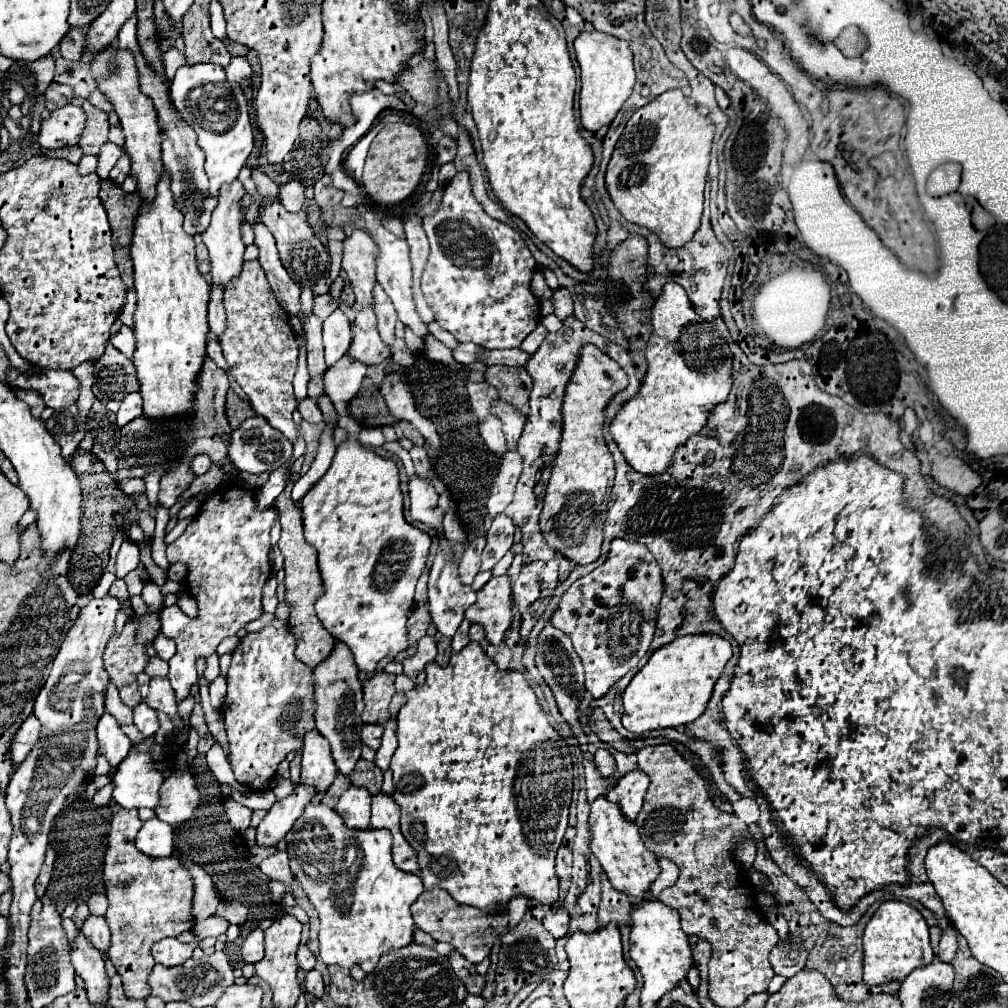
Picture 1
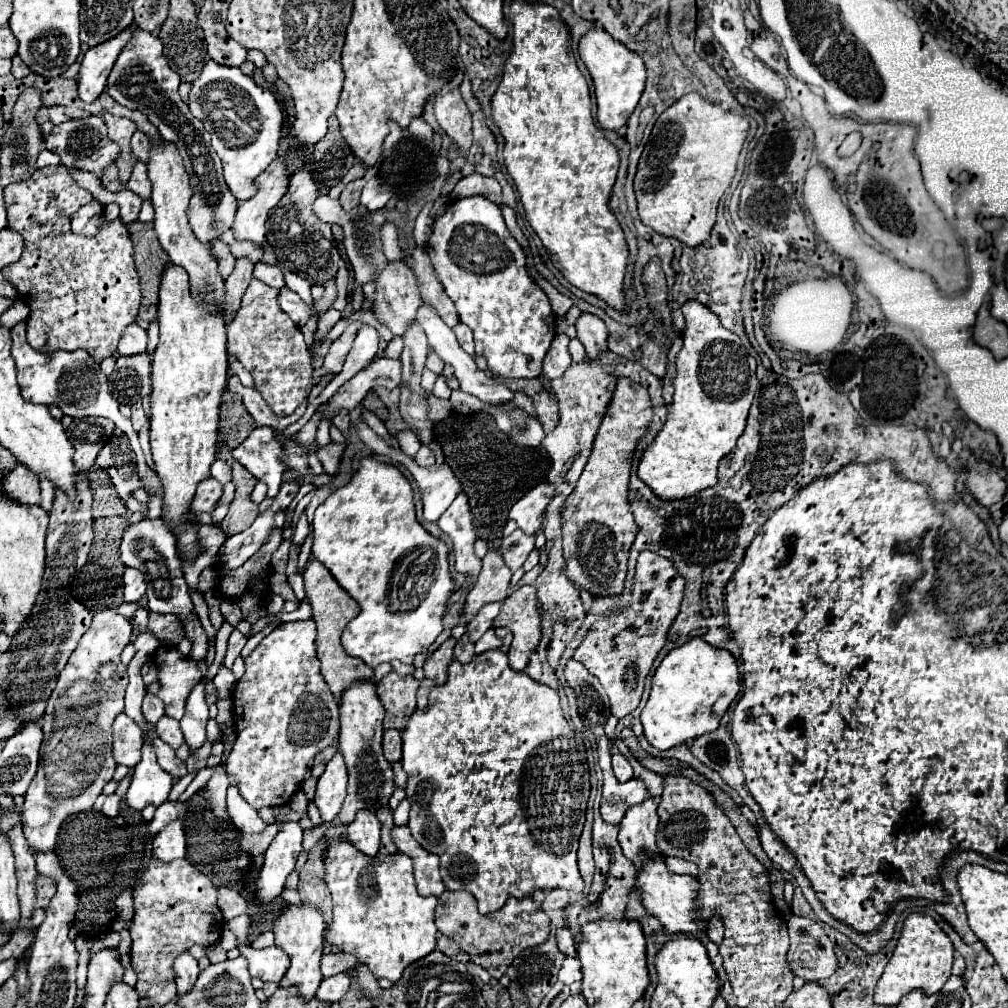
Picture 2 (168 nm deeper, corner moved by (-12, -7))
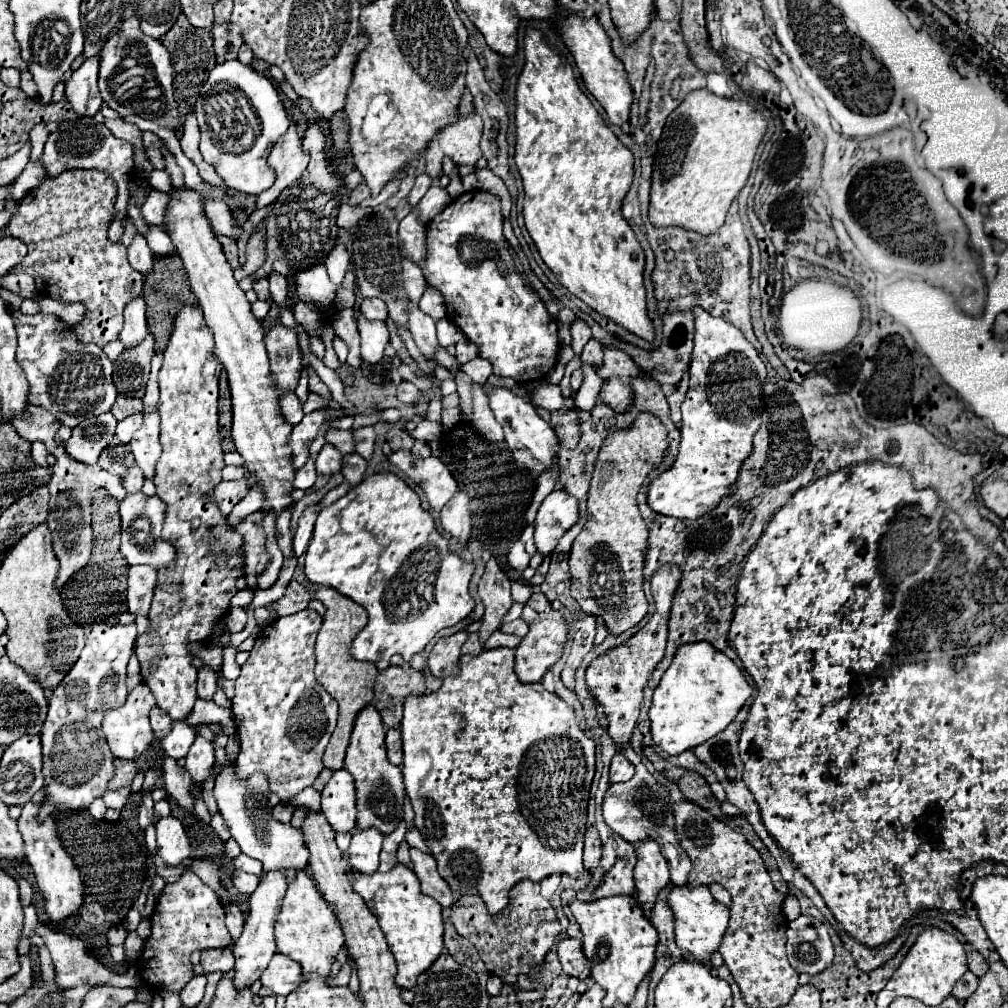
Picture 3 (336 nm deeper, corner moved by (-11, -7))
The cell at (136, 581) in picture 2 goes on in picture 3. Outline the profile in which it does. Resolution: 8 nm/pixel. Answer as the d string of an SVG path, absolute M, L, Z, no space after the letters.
M148 565L130 567L128 575L128 613L148 615L156 585L156 569Z

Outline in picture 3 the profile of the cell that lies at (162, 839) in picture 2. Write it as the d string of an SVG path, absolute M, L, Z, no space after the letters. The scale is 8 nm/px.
M162 817L156 823L158 831L158 847L156 853L168 865L180 865L190 855L190 839L182 827L182 822L176 817Z

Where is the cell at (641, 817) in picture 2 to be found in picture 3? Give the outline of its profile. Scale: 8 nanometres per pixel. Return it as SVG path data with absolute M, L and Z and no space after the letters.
M652 839L636 843L636 857L636 897L644 913L648 915L648 911L652 911L652 903L656 903L658 893L670 883L670 871L666 859L660 853L658 843L654 843Z

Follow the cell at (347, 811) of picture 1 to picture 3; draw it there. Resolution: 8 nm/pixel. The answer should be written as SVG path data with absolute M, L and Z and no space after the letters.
M366 829L366 831L356 831L352 835L352 843L348 849L348 857L350 857L350 865L354 867L354 871L360 873L376 873L378 869L378 855L382 849L382 839L384 835L380 831Z

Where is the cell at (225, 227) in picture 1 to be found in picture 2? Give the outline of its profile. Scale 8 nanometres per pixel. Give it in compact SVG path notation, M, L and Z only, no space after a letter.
M275 159L257 177L257 193L251 199L243 201L235 213L231 231L237 241L249 241L257 247L265 243L265 221L269 217L269 211L285 195L287 183L289 171L281 159Z

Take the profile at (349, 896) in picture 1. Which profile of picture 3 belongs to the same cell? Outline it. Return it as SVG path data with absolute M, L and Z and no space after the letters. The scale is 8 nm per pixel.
M396 865L388 873L374 873L362 875L352 871L350 873L352 887L360 897L364 897L368 909L378 917L378 923L386 935L390 951L398 963L396 983L402 989L416 987L416 979L424 973L442 953L442 935L444 935L444 921L442 921L442 907L432 897L422 895L420 881L412 869L406 865Z

